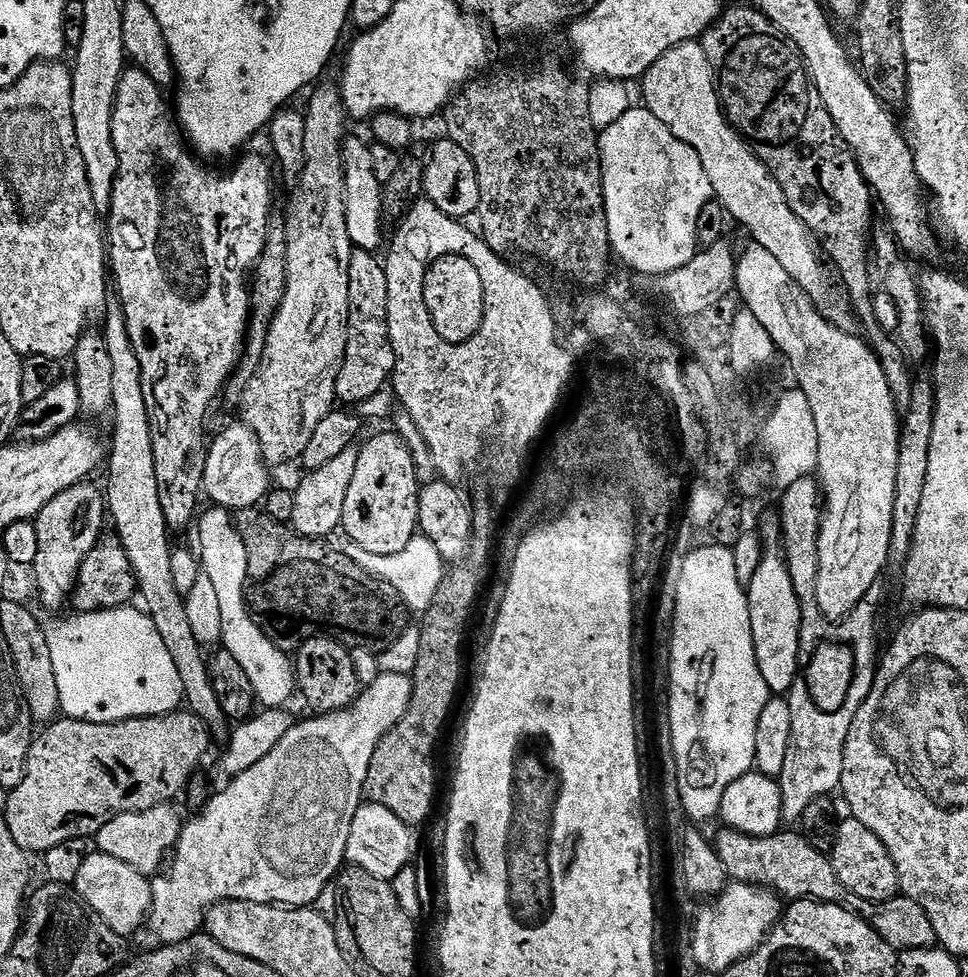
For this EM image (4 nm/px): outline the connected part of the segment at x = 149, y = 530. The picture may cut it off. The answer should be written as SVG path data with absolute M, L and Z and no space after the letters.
M112 306L107 309L108 317L104 320L102 335L106 346L110 350L110 363L114 366L114 398L112 407L116 425L112 428L112 448L106 452L106 469L108 468L108 488L106 484L106 512L110 517L110 524L114 527L115 535L120 537L126 554L132 563L132 569L136 572L136 584L138 587L139 599L144 599L142 603L143 611L154 622L154 630L162 634L162 642L166 645L166 650L170 653L170 658L174 658L174 664L178 666L178 676L182 678L182 686L186 697L187 707L198 718L207 722L212 730L212 735L217 741L224 742L229 739L230 721L224 715L224 706L217 692L214 682L210 678L208 669L208 656L205 645L194 638L194 629L190 627L190 617L186 615L186 597L174 586L174 570L172 569L172 549L173 545L168 544L170 529L166 524L166 514L162 514L162 501L158 498L158 474L154 470L154 442L150 438L150 418L146 410L146 402L142 394L142 374L140 373L140 363L132 349L132 343L126 330L124 312L119 306Z

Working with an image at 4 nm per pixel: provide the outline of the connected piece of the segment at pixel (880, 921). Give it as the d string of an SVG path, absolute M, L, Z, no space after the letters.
M725 826L720 830L714 836L714 847L722 866L735 883L771 888L777 896L788 902L819 900L822 904L840 904L846 910L859 914L897 954L937 947L934 926L918 902L909 896L897 894L882 904L872 904L869 900L858 898L858 894L850 894L850 890L838 882L838 874L834 874L831 859L799 831L781 830L772 836L756 837Z

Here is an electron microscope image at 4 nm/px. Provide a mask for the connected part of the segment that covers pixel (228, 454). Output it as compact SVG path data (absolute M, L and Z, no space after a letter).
M236 422L229 428L224 428L211 441L206 470L204 471L203 495L212 499L213 505L229 510L257 507L268 495L269 465L264 463L264 452L256 433L251 432L243 422Z

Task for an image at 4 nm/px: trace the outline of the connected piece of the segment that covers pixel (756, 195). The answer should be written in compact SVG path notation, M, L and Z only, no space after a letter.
M687 40L685 44L674 46L662 54L662 58L658 58L658 62L654 62L642 78L643 84L643 107L667 126L674 138L686 142L686 146L693 148L698 158L702 158L702 170L706 170L706 178L710 178L713 197L719 200L729 217L735 223L737 220L758 246L770 250L770 254L778 258L786 274L802 286L810 302L814 302L817 310L831 324L852 332L858 321L857 313L847 291L826 263L816 237L794 214L794 210L790 210L790 202L786 202L782 186L778 186L776 177L753 151L749 141L728 123L728 117L720 107L716 73L706 58L703 43Z

